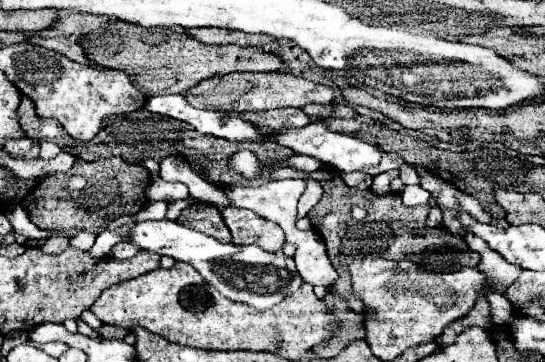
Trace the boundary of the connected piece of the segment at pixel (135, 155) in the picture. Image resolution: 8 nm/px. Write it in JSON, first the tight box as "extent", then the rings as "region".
{"extent":[18,96,292,186],"region":[[[22,96],[20,106],[18,106],[18,124],[20,128],[26,132],[26,136],[40,140],[40,138],[48,138],[48,140],[56,140],[56,144],[70,152],[76,158],[82,160],[96,160],[96,158],[112,158],[112,156],[120,156],[130,164],[138,164],[142,160],[154,158],[160,160],[162,156],[180,156],[184,158],[192,170],[196,174],[200,174],[204,180],[216,184],[216,186],[260,186],[272,180],[271,174],[278,167],[266,168],[258,179],[250,180],[247,183],[240,182],[240,178],[236,178],[236,172],[230,168],[230,158],[240,152],[240,150],[250,150],[258,156],[258,160],[262,163],[268,161],[268,158],[284,158],[284,156],[292,156],[292,150],[286,150],[286,146],[278,146],[276,142],[226,142],[226,138],[214,138],[214,136],[206,136],[206,134],[198,134],[192,126],[188,126],[186,122],[178,122],[172,118],[162,118],[158,114],[146,114],[144,110],[138,110],[134,114],[126,114],[122,118],[106,118],[106,122],[102,122],[102,130],[94,136],[94,140],[90,142],[80,142],[76,138],[70,138],[66,134],[66,130],[54,122],[52,118],[40,118],[36,114],[36,106],[28,102],[26,96]]]}

